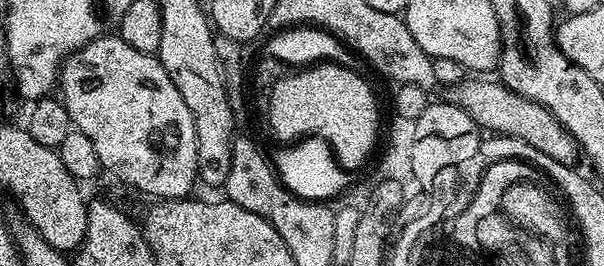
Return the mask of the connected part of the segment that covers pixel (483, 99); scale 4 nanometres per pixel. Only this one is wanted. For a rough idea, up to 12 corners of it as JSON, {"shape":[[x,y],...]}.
{"shape":[[499,80],[446,90],[481,131],[526,140],[563,166],[570,132],[542,104]]}

